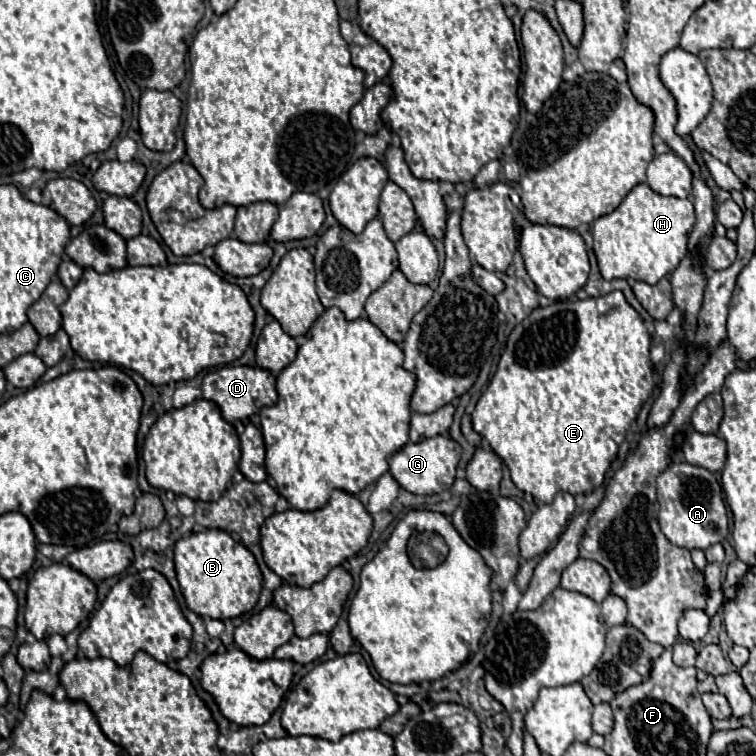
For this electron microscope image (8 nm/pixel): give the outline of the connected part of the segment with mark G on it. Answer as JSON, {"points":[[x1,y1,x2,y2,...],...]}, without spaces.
{"points":[[434,436,434,438,426,438,418,444,408,442,404,448,400,448,398,452,394,452,388,458,390,464,390,474,394,476,394,480,408,492,412,494,438,494,442,490,448,490,454,482,454,474,456,474,456,466,460,460,460,444,456,444,452,438,448,436]]}

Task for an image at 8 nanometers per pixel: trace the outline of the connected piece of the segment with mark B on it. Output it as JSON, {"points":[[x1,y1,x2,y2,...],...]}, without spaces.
{"points":[[202,530,176,542,174,568,186,606,198,616,228,620,252,610,262,590,262,574,254,556,224,530]]}

